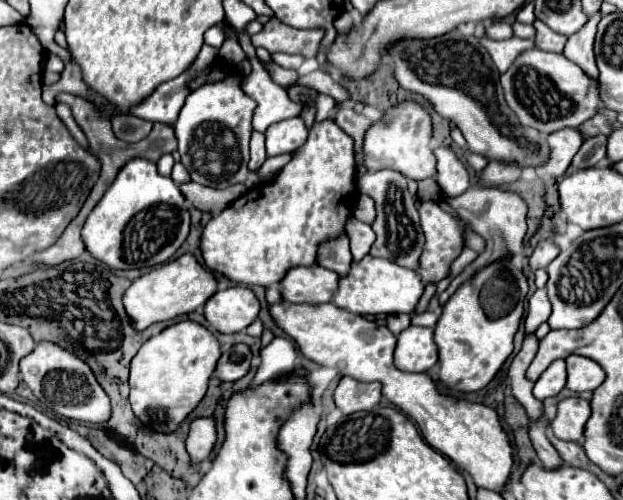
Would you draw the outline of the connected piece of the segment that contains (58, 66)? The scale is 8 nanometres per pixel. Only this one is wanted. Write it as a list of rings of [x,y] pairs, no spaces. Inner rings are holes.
[[[46,53],[42,67],[44,67],[46,71],[52,71],[52,73],[62,73],[62,69],[64,69],[64,63],[62,63],[62,59],[60,59],[58,55]]]

